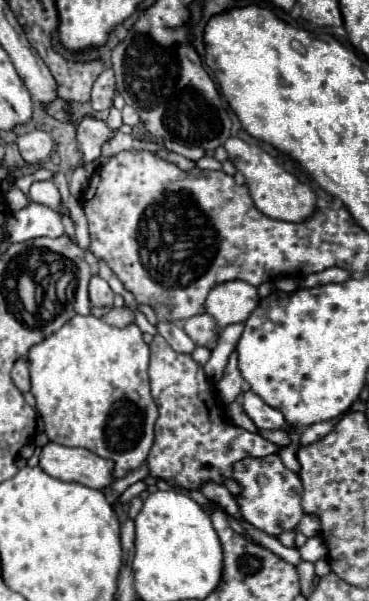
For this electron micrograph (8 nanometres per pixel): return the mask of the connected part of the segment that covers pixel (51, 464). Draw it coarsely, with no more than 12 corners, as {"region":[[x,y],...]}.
{"region":[[53,442],[39,466],[53,478],[101,490],[115,480],[111,460]]}

